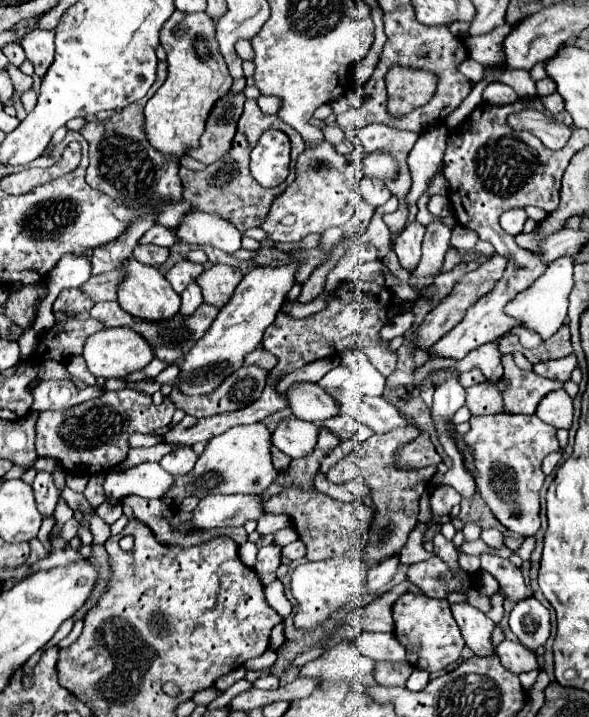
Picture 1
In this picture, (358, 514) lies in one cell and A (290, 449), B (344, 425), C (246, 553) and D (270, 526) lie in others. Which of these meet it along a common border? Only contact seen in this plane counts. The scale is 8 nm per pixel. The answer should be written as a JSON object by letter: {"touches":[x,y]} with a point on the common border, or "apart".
{"A":{"touches":[312,450]},"B":{"touches":[331,432]},"C":"apart","D":{"touches":[280,513]}}

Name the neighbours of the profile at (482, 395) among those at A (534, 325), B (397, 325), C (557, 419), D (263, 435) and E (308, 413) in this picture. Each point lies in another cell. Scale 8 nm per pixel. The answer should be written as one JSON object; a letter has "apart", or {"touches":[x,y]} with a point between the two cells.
{"A":"apart","B":"apart","C":"apart","D":"apart","E":"apart"}

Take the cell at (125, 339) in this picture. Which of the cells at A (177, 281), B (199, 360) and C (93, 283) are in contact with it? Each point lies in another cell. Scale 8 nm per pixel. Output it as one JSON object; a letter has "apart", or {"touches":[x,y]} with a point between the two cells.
{"A":"apart","B":"apart","C":"apart"}

